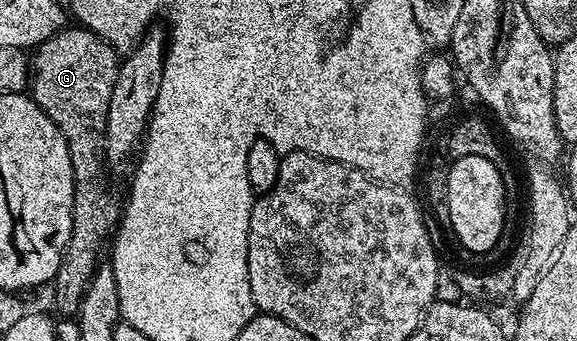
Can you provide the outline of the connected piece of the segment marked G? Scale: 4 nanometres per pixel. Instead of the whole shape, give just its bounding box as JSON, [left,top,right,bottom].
[31,25,119,317]

